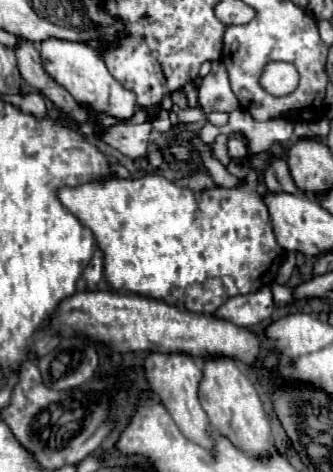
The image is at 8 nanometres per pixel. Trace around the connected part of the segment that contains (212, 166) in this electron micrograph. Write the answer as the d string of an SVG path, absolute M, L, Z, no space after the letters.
M195 136L191 138L189 144L199 154L216 185L230 189L238 187L240 180L228 173L226 167L211 155L209 147L199 137Z

